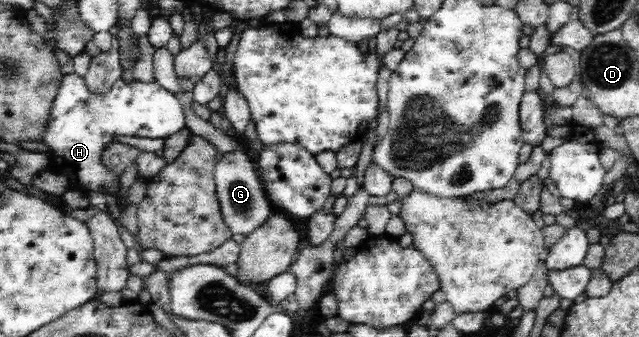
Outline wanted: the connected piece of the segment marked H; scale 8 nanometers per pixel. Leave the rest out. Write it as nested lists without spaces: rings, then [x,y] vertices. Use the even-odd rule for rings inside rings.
[[[65,73],[58,80],[57,89],[44,123],[44,131],[38,136],[37,141],[28,145],[28,149],[45,151],[51,157],[48,169],[65,177],[68,191],[76,191],[85,196],[89,193],[109,195],[112,206],[117,203],[114,209],[119,209],[118,211],[123,213],[129,207],[129,190],[121,187],[121,181],[119,181],[121,176],[119,177],[113,169],[109,169],[103,163],[103,153],[107,145],[111,145],[115,139],[121,139],[121,137],[163,139],[179,131],[183,126],[185,126],[185,118],[182,105],[175,97],[175,93],[165,89],[157,80],[143,82],[133,78],[127,81],[119,77],[107,91],[97,92],[89,87],[85,77],[77,73],[69,73],[69,75]]]

